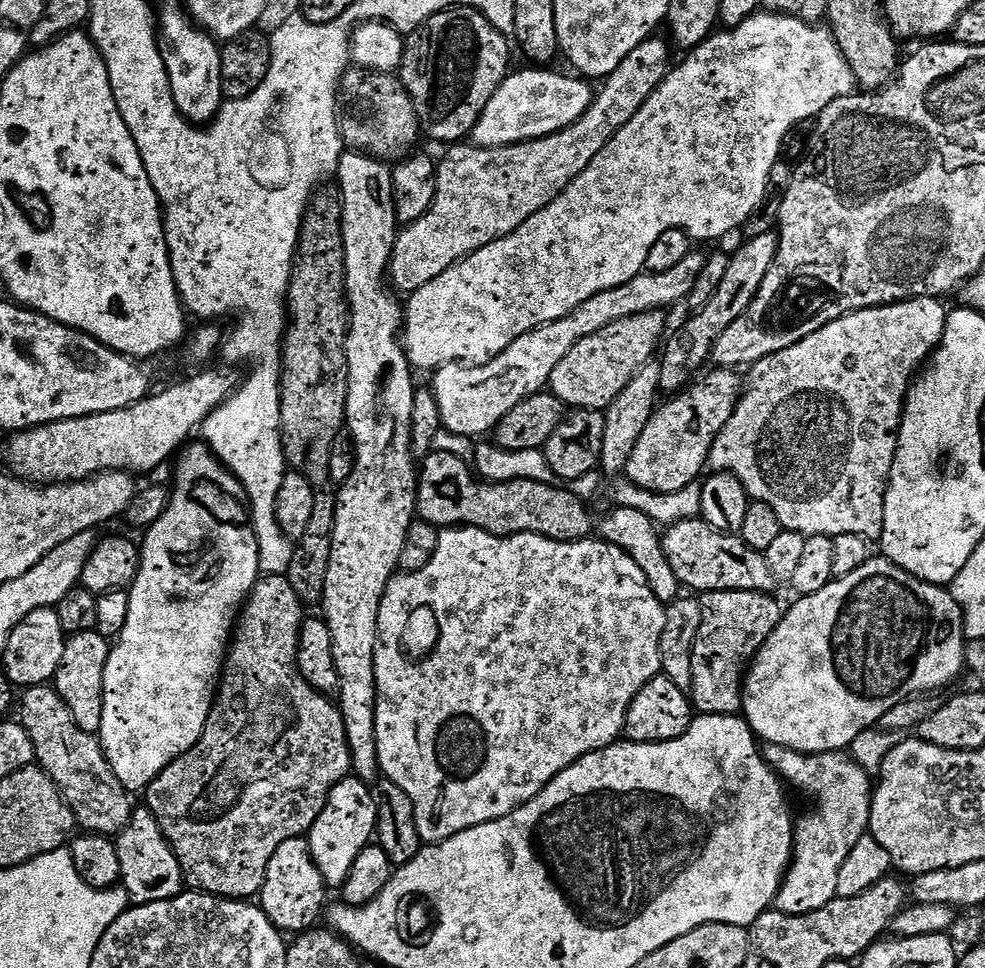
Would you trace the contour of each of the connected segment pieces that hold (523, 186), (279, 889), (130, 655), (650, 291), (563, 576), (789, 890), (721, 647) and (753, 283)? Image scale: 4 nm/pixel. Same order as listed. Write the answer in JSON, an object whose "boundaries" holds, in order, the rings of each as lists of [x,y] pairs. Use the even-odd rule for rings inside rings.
{"boundaries":[[[[653,38],[642,42],[638,50],[630,50],[630,54],[622,58],[618,70],[614,70],[603,81],[604,89],[595,93],[588,113],[577,124],[566,126],[561,132],[537,140],[525,140],[522,144],[511,144],[505,148],[449,147],[448,157],[436,164],[436,193],[430,210],[426,210],[426,214],[418,218],[418,222],[399,229],[392,251],[392,263],[388,266],[391,287],[397,293],[404,292],[403,294],[422,290],[426,282],[434,282],[434,278],[450,270],[450,266],[454,266],[459,260],[464,260],[470,254],[482,250],[482,246],[518,230],[518,226],[522,226],[526,218],[550,206],[550,202],[554,202],[554,198],[558,198],[558,194],[562,194],[562,190],[566,190],[566,186],[570,186],[570,182],[574,182],[574,178],[578,178],[578,174],[582,174],[582,170],[586,170],[586,166],[594,162],[602,146],[609,144],[614,134],[618,134],[618,130],[622,130],[622,126],[626,126],[626,122],[630,122],[630,118],[634,118],[634,114],[642,110],[650,94],[654,94],[657,86],[668,77],[669,45],[665,44],[659,38]]],[[[290,838],[290,842],[282,842],[282,846],[274,850],[274,858],[270,858],[264,885],[258,893],[258,907],[281,933],[303,934],[317,927],[316,919],[320,911],[321,916],[325,911],[324,892],[326,885],[314,862],[307,839]]],[[[191,444],[175,461],[176,473],[162,518],[143,533],[138,574],[127,589],[130,610],[126,626],[122,626],[122,634],[108,650],[98,739],[112,772],[130,794],[147,790],[170,762],[186,754],[202,738],[240,609],[262,575],[249,509],[228,493],[237,491],[235,476],[213,456],[207,444]]],[[[693,250],[686,254],[686,258],[682,258],[682,262],[678,262],[678,266],[674,266],[674,270],[641,274],[618,288],[600,292],[594,298],[587,300],[572,315],[553,324],[544,324],[543,327],[536,328],[533,332],[527,332],[522,338],[518,338],[513,344],[506,346],[506,350],[502,350],[502,354],[495,356],[489,364],[479,366],[448,364],[445,368],[435,369],[433,376],[436,377],[432,380],[430,391],[432,397],[437,400],[438,414],[441,415],[443,431],[469,438],[483,437],[485,435],[483,432],[491,433],[500,423],[501,418],[510,414],[510,410],[514,410],[514,406],[518,406],[518,402],[522,402],[526,397],[533,396],[535,392],[541,391],[551,381],[554,366],[558,366],[558,362],[562,362],[562,358],[566,358],[566,354],[570,354],[570,350],[574,350],[578,341],[590,338],[592,334],[598,334],[600,330],[619,320],[638,316],[644,312],[668,310],[671,304],[676,304],[679,300],[680,303],[687,301],[698,282],[698,274],[702,274],[705,259],[705,253],[702,254],[699,250]]],[[[452,526],[439,533],[437,549],[433,557],[422,570],[406,572],[392,577],[392,581],[386,586],[384,597],[378,610],[378,630],[376,631],[376,657],[374,658],[374,674],[376,675],[376,750],[378,762],[383,779],[400,787],[413,803],[413,814],[417,822],[417,830],[421,841],[431,846],[441,844],[449,840],[454,834],[462,830],[470,830],[474,826],[482,826],[486,822],[494,822],[503,816],[509,816],[514,810],[518,810],[526,802],[530,802],[539,794],[555,776],[562,774],[574,762],[578,762],[586,754],[591,752],[603,752],[611,744],[621,739],[626,722],[626,714],[630,710],[632,699],[637,696],[642,688],[650,683],[655,676],[661,675],[660,667],[660,643],[662,642],[662,630],[666,626],[666,608],[660,599],[650,590],[646,582],[646,574],[638,570],[638,562],[627,556],[618,546],[608,543],[603,538],[585,538],[582,540],[551,540],[545,536],[538,536],[533,532],[523,532],[517,536],[503,537],[492,536],[480,528],[466,528]]],[[[775,746],[769,747],[767,751],[766,759],[773,769],[789,785],[792,783],[794,787],[801,788],[812,799],[812,804],[816,807],[813,812],[808,812],[801,820],[799,817],[795,821],[792,838],[792,863],[784,875],[784,882],[780,885],[780,893],[776,895],[775,907],[791,916],[817,912],[825,908],[831,900],[837,899],[838,874],[842,864],[846,862],[847,855],[850,854],[858,840],[868,832],[874,784],[873,781],[868,781],[871,780],[869,772],[862,766],[855,764],[851,755],[844,752],[822,752],[818,756],[805,756],[802,752],[794,752],[788,748]]],[[[705,592],[699,597],[702,626],[692,647],[690,699],[697,713],[735,716],[742,708],[746,669],[760,647],[780,625],[782,607],[767,592]]],[[[775,231],[764,232],[761,236],[752,236],[736,253],[731,253],[726,274],[722,282],[718,282],[718,290],[714,290],[714,298],[706,302],[700,312],[692,312],[689,320],[673,334],[667,337],[659,357],[660,391],[664,394],[679,394],[697,379],[696,371],[705,363],[709,363],[712,347],[726,334],[731,324],[738,322],[748,307],[756,300],[758,290],[770,270],[778,250],[778,236]],[[664,352],[664,357],[663,356]],[[696,376],[696,377],[695,377]],[[672,392],[672,393],[668,393]]]]}

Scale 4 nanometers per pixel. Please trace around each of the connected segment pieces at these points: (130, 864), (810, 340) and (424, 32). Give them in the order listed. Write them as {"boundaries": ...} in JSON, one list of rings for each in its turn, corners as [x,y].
{"boundaries":[[[[136,806],[132,817],[120,835],[115,837],[120,867],[120,884],[128,892],[133,905],[150,902],[166,902],[180,895],[185,887],[184,872],[168,840],[162,834],[158,822],[147,806]]],[[[922,296],[914,300],[900,300],[897,304],[883,304],[877,308],[859,308],[849,316],[838,318],[822,326],[814,334],[799,340],[794,346],[773,356],[767,356],[753,364],[746,376],[746,387],[734,414],[718,434],[708,455],[707,467],[716,474],[727,474],[735,478],[746,489],[749,497],[757,504],[770,506],[778,514],[781,529],[796,532],[805,538],[809,536],[861,537],[868,542],[879,541],[884,525],[884,499],[888,489],[888,479],[892,473],[892,463],[896,457],[896,437],[900,431],[900,420],[904,417],[904,402],[908,389],[917,375],[918,369],[931,357],[940,345],[948,312],[939,299]]],[[[461,6],[434,14],[424,27],[407,37],[404,61],[398,79],[412,100],[425,137],[443,146],[452,146],[469,135],[486,102],[494,98],[500,83],[510,75],[508,44],[505,33],[498,31],[475,8]]]]}

